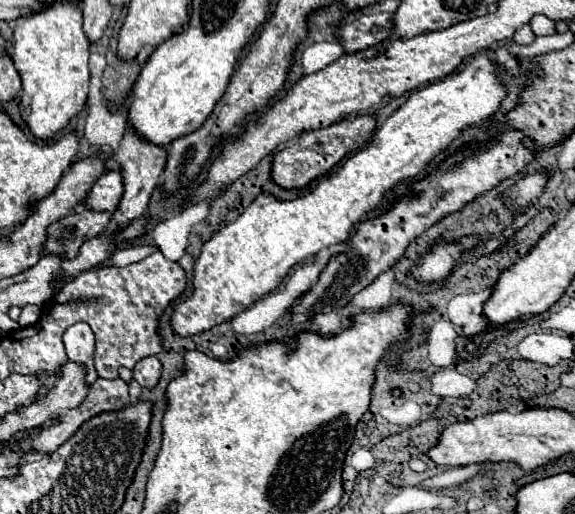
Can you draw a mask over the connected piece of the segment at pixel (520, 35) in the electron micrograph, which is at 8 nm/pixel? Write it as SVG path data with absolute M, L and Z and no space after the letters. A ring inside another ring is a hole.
M522 26L522 28L518 28L518 30L514 32L514 36L512 36L512 42L518 44L518 46L532 44L532 42L534 42L534 32L532 32L532 28L530 28L530 26Z

